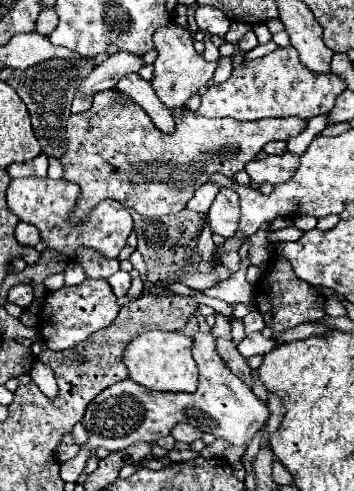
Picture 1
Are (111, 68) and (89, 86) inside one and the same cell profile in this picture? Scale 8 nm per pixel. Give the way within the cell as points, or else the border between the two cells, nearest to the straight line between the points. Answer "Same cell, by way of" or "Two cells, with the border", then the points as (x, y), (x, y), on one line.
Same cell, by way of (99, 77)

